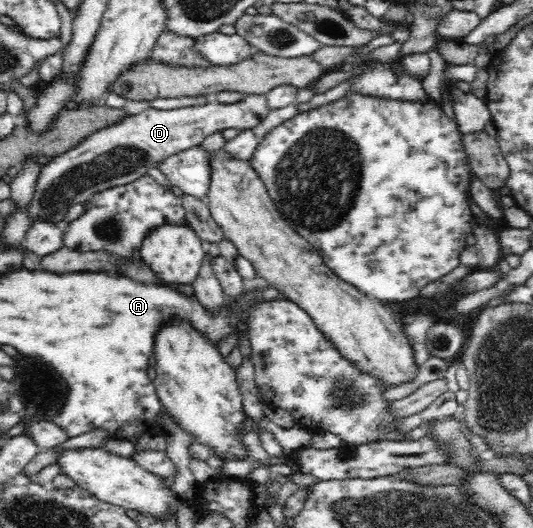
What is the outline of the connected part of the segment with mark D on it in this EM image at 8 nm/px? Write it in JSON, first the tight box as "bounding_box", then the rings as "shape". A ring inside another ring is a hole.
{"bounding_box":[26,94,271,226],"shape":[[[250,94],[234,104],[220,104],[210,101],[202,106],[188,106],[172,110],[157,110],[148,107],[138,115],[131,115],[114,123],[102,130],[96,131],[88,138],[85,138],[78,146],[64,154],[55,156],[44,165],[36,176],[34,192],[30,198],[30,204],[26,206],[26,215],[31,224],[34,222],[50,222],[55,226],[64,226],[68,208],[78,204],[87,203],[93,194],[102,192],[113,186],[122,186],[129,182],[138,180],[146,175],[150,168],[159,168],[159,164],[169,156],[179,152],[197,147],[204,142],[204,139],[215,132],[226,130],[226,128],[237,128],[242,130],[252,129],[268,116],[271,108],[268,106],[266,95]]]}

